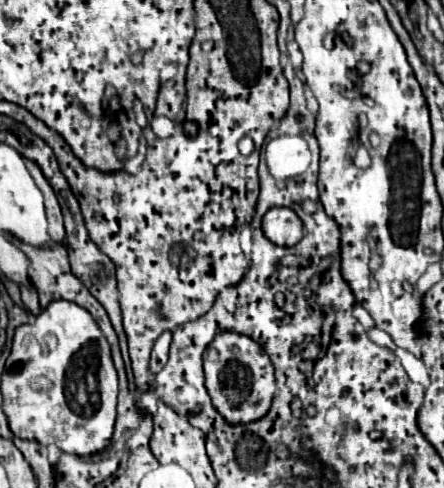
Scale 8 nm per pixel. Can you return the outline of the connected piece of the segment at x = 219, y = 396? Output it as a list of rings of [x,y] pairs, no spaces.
[[[219,332],[203,354],[203,368],[205,388],[213,406],[227,422],[243,424],[259,420],[267,414],[275,394],[273,364],[253,338],[239,332]]]

